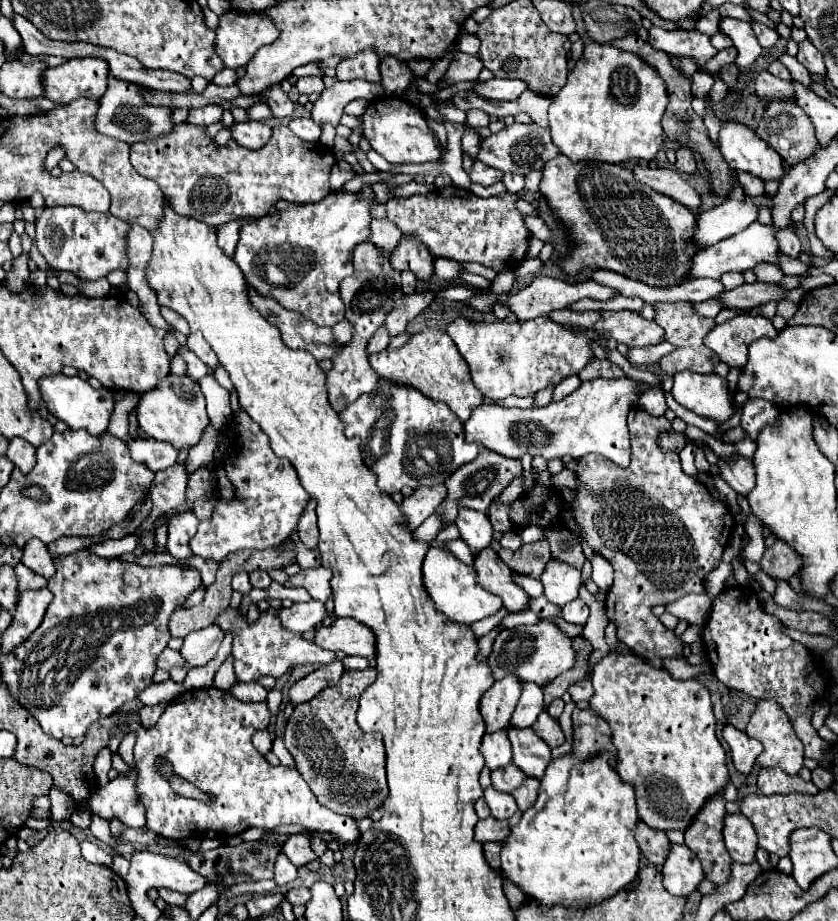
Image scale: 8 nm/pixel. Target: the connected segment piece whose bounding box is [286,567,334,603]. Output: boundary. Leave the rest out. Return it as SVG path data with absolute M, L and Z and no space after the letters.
M318 567L318 569L306 569L306 571L300 571L298 575L290 577L286 581L288 587L304 587L312 599L316 601L328 601L334 593L332 593L332 585L330 585L330 579L332 579L332 571L330 569L324 569L324 567Z

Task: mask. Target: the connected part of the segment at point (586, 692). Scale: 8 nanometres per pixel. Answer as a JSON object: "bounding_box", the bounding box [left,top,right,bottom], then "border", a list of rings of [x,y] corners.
{"bounding_box":[570,679,592,703],"border":[[[584,679],[584,681],[580,681],[580,683],[576,683],[570,691],[570,697],[578,703],[578,701],[586,701],[588,697],[592,697],[592,683],[590,683],[590,679]]]}

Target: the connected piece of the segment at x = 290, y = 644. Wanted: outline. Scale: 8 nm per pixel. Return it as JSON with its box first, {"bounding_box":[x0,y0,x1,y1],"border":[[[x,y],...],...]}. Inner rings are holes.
{"bounding_box":[216,609,336,683],"border":[[[226,609],[216,623],[222,627],[222,631],[232,631],[234,633],[234,643],[232,643],[232,657],[234,657],[234,671],[236,679],[250,683],[258,681],[262,675],[272,675],[272,677],[282,677],[290,667],[294,665],[306,665],[306,663],[332,663],[336,659],[336,653],[326,651],[310,641],[304,641],[300,633],[290,633],[286,629],[280,629],[280,621],[276,621],[274,615],[262,613],[260,619],[250,625],[246,617],[238,617],[236,609]]]}

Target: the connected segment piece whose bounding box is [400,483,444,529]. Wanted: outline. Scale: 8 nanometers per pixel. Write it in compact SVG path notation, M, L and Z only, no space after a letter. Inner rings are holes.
M444 483L434 487L420 487L410 497L406 497L400 509L408 519L408 527L416 529L418 525L422 525L426 517L436 511L436 505L440 505L440 501L444 501Z

